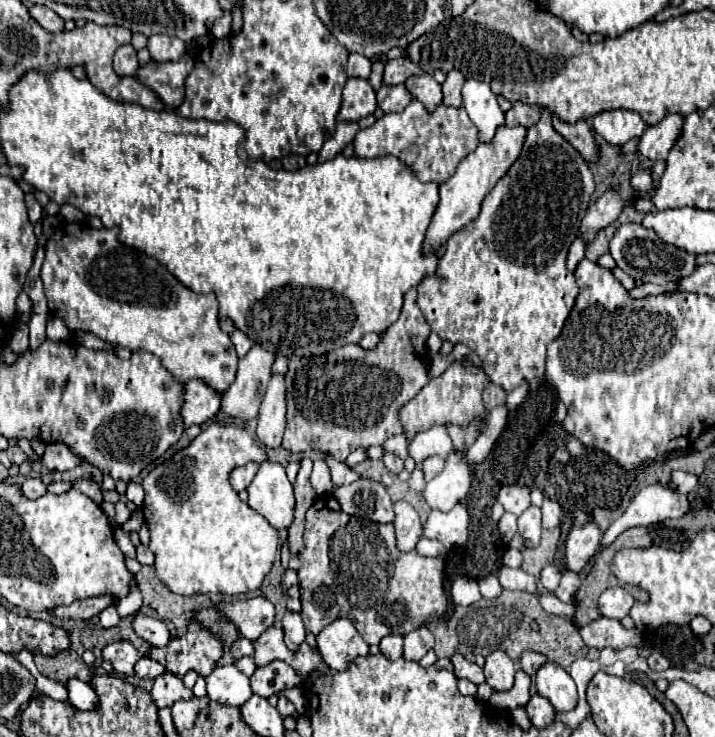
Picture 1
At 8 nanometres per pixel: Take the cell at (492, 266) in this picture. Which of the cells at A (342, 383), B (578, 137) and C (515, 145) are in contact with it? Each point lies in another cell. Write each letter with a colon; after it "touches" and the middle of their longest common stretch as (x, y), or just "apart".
A: touches (422, 311)
B: touches (568, 141)
C: touches (487, 194)

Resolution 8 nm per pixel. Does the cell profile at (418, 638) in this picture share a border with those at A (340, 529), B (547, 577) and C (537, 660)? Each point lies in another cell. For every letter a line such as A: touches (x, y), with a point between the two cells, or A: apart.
A: touches (414, 629)
B: apart
C: apart

